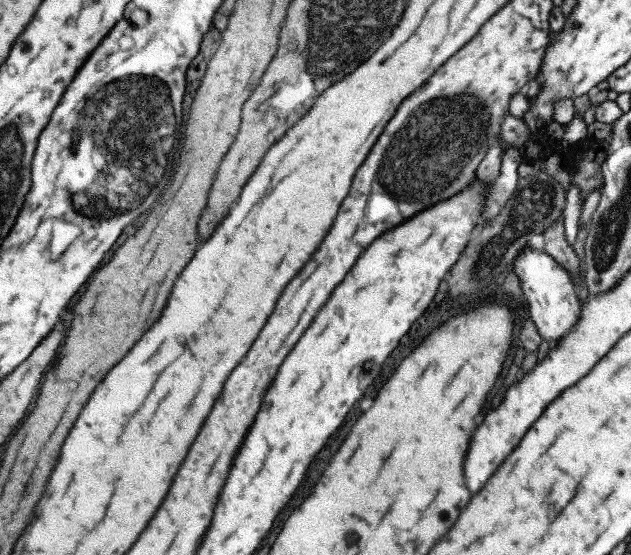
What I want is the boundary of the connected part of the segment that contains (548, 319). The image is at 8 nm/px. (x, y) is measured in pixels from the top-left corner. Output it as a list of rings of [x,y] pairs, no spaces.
[[[529,245],[519,252],[511,271],[517,275],[523,301],[526,301],[527,314],[533,321],[538,336],[550,346],[558,344],[577,324],[581,314],[581,305],[576,299],[572,278],[547,253]]]

